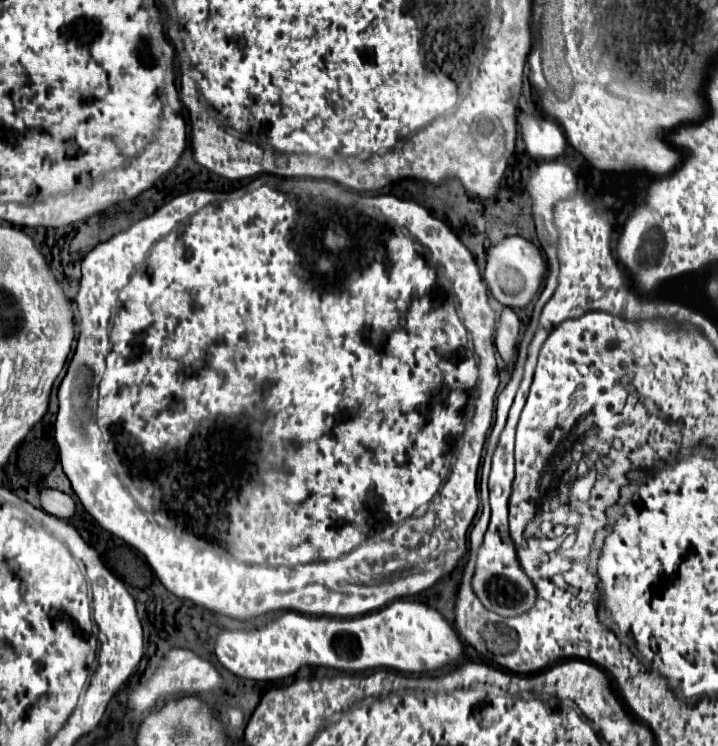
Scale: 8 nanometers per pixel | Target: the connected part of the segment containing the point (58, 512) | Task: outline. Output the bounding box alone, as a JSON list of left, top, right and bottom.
[38,487,76,519]

